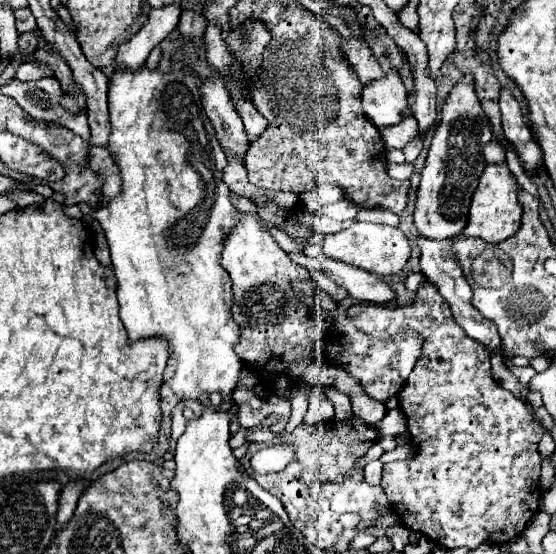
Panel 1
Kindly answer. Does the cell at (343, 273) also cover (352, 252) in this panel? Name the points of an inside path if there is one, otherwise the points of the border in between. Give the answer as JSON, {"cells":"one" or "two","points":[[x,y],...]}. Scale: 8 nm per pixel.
{"cells":"two","points":[[323,253],[328,258],[332,258],[332,260],[351,264],[386,279]]}

